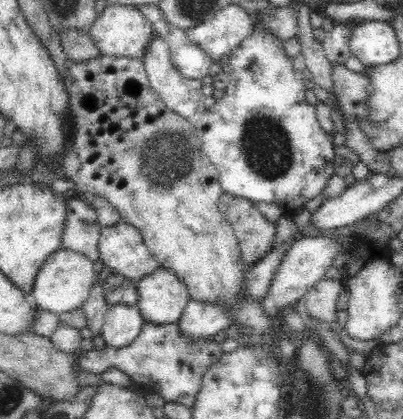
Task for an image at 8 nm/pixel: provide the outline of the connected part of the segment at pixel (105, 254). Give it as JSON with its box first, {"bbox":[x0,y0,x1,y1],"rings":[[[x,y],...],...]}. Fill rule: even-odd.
{"bbox":[100,217,160,283],"rings":[[[120,217],[114,224],[104,225],[100,229],[100,260],[111,267],[113,273],[125,276],[137,283],[143,276],[153,273],[160,265],[157,258],[148,250],[139,230]]]}

